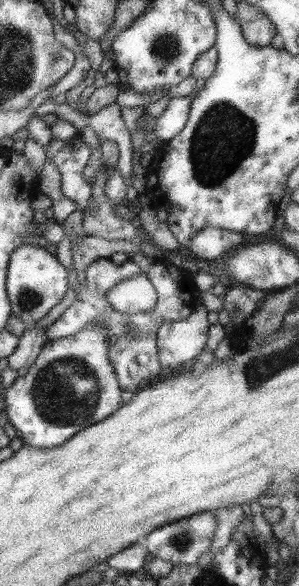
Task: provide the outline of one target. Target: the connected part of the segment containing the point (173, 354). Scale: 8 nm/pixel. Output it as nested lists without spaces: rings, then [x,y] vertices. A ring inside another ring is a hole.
[[[199,304],[190,316],[182,320],[166,321],[158,328],[157,352],[161,371],[154,381],[160,382],[165,378],[176,376],[184,364],[188,364],[190,360],[195,360],[196,356],[204,350],[208,340],[208,328],[211,325],[208,318],[209,313],[202,304]]]

